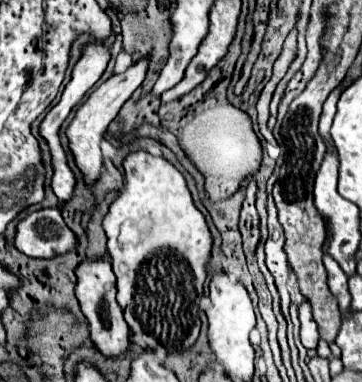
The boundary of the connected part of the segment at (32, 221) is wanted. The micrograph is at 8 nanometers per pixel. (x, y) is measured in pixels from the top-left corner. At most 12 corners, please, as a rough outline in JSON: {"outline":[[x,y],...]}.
{"outline":[[58,208],[18,224],[16,248],[30,258],[78,250]]}

